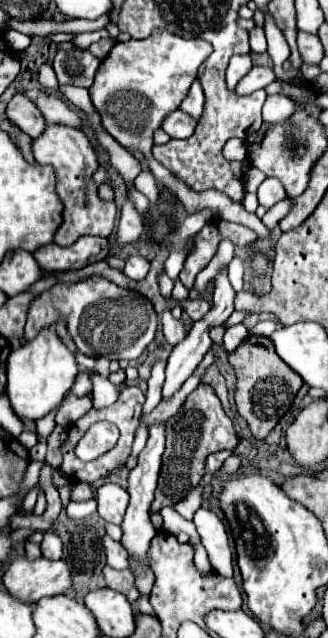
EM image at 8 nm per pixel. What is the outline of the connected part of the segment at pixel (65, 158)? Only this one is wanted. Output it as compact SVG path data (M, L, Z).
M48 125L46 133L42 137L34 139L32 143L34 159L40 165L52 165L58 177L56 193L60 195L64 203L64 223L56 233L58 245L72 245L84 235L98 235L98 237L110 237L114 231L116 221L116 203L114 201L102 201L98 197L96 185L92 181L94 171L100 167L98 153L88 141L88 137L80 129L70 129L66 125Z

